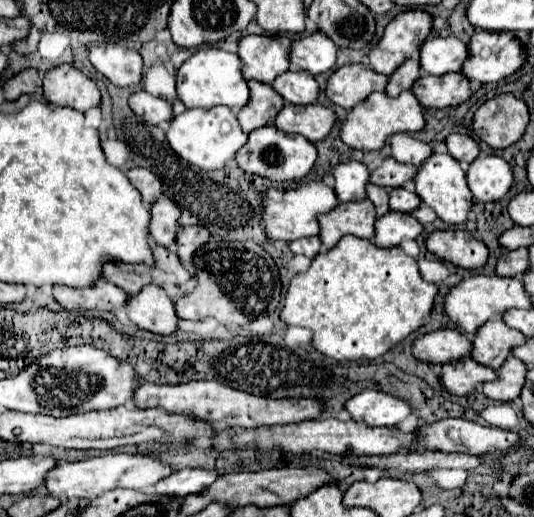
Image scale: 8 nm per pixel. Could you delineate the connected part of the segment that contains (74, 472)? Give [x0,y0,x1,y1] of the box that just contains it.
[43,454,173,500]

